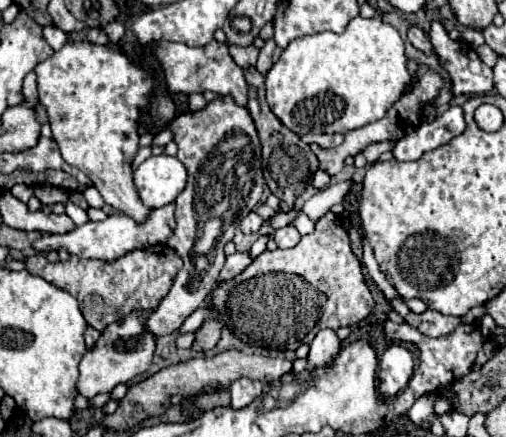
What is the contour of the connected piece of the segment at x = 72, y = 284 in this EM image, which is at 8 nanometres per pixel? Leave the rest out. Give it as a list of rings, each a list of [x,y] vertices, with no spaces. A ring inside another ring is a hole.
[[[156,245],[126,253],[118,259],[118,263],[102,259],[82,259],[78,255],[70,255],[70,259],[64,263],[50,263],[40,253],[26,257],[26,269],[32,275],[40,275],[58,289],[64,289],[70,295],[74,295],[80,303],[80,311],[86,323],[98,331],[102,331],[106,325],[114,321],[120,321],[122,315],[130,313],[132,309],[152,313],[158,307],[158,303],[168,295],[174,283],[174,275],[182,266],[183,261],[168,245]]]

